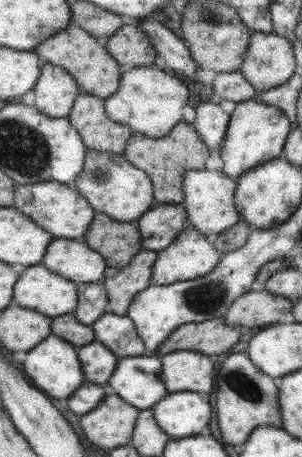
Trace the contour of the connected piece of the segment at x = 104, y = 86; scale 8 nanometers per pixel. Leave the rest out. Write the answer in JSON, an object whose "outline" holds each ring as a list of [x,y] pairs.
{"outline":[[[74,24],[37,44],[32,52],[42,64],[48,63],[63,68],[84,94],[105,100],[119,88],[119,64],[107,53],[102,41],[91,37]]]}

